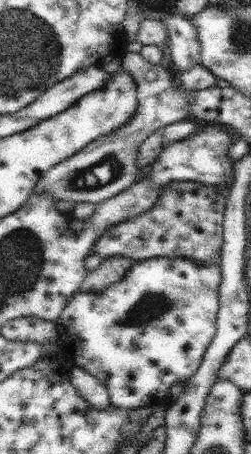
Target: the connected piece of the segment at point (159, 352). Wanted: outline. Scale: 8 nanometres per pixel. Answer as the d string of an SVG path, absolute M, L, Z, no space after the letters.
M188 257L178 258L150 258L141 262L134 262L132 267L126 273L126 276L121 281L116 281L113 285L103 290L80 293L76 291L66 307L62 310L60 317L56 320L58 328L60 344L69 356L69 360L73 361L76 366L88 370L90 374L98 378L108 389L110 403L113 406L124 409L138 409L142 407L155 407L161 405L167 398L170 397L170 389L174 384L187 381L194 375L198 366L204 359L209 343L212 341L217 332L217 313L219 310L219 286L221 283L220 259L216 263L204 263L204 261L196 261L188 259Z

